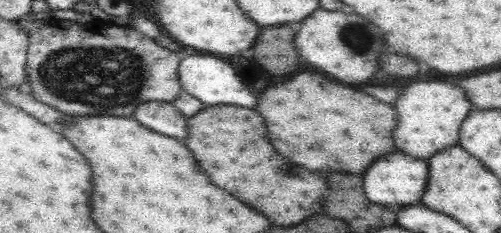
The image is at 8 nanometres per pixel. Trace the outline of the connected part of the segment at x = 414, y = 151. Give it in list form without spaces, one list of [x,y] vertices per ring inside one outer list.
[[[421,81],[411,83],[399,91],[399,99],[393,103],[395,109],[395,129],[391,131],[395,149],[428,160],[440,149],[455,146],[459,141],[459,127],[471,110],[461,87],[443,81]]]

